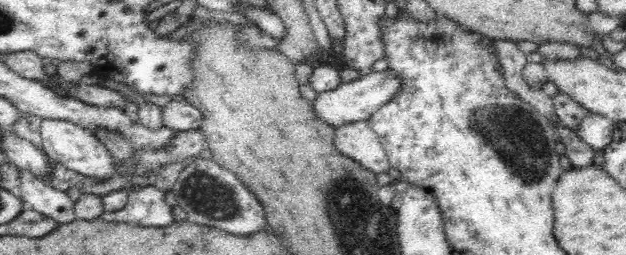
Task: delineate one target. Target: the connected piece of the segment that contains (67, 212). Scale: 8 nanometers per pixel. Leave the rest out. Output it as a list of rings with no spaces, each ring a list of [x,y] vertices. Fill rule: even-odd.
[[[19,169],[19,176],[21,185],[16,192],[24,203],[23,210],[42,213],[59,223],[71,223],[75,219],[74,202],[66,191],[52,188],[25,169]]]

